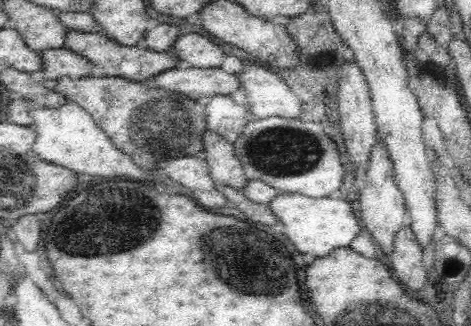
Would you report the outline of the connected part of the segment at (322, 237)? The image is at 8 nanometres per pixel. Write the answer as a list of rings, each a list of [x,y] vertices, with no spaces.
[[[280,192],[268,207],[280,221],[279,236],[294,244],[300,252],[312,252],[318,257],[330,254],[335,248],[349,246],[360,234],[360,224],[344,198],[312,198],[304,194]]]

